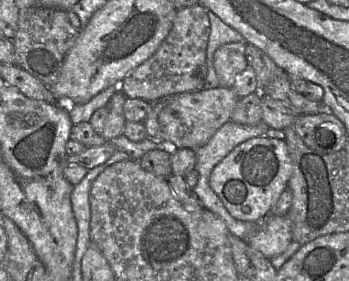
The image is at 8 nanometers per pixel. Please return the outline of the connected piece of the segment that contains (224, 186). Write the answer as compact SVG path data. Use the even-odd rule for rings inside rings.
M253 137L236 146L212 170L209 184L228 212L237 220L259 224L277 203L293 172L285 140Z

